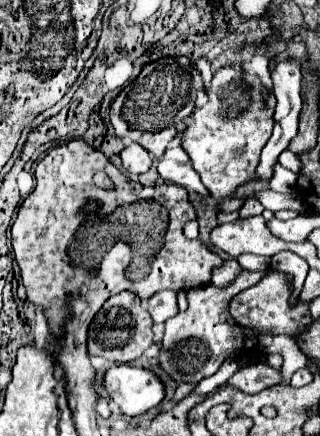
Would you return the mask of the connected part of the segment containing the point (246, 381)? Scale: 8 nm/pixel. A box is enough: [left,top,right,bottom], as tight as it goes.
[225,364,281,394]

